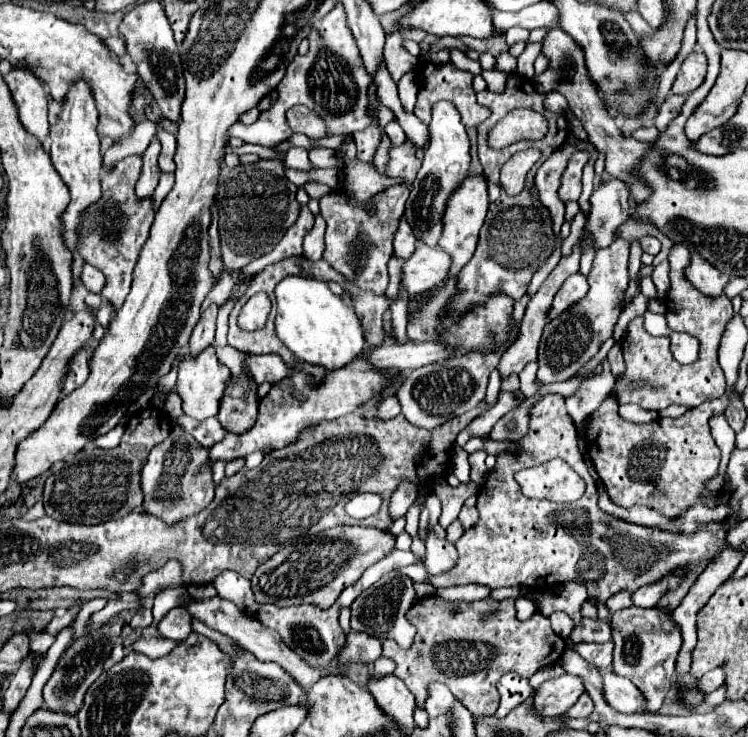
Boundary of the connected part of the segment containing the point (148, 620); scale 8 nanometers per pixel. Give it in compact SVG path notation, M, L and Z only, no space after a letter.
M142 610L142 612L136 612L134 614L134 618L130 620L130 626L132 628L146 628L146 626L150 626L152 624L152 612L150 610Z

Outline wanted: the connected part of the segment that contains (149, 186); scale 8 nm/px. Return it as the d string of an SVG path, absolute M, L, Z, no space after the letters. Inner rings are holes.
M158 136L152 138L150 146L146 148L142 160L144 160L144 168L142 168L142 176L136 184L136 194L140 198L146 198L146 196L152 196L156 184L158 184L158 178L160 178L160 168L158 168L158 154L160 154L160 140Z

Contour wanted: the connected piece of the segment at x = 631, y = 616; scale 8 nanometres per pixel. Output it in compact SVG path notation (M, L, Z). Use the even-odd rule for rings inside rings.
M630 606L624 610L618 610L612 614L612 640L614 640L614 662L612 668L618 676L624 676L632 680L646 696L646 712L658 712L660 704L664 702L672 678L674 678L674 662L680 652L680 628L676 628L676 622L672 620L672 612L664 612L664 608L640 608Z

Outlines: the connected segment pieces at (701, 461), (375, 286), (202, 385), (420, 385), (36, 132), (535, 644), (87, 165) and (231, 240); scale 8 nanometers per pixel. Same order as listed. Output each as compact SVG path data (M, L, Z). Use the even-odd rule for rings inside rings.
M610 394L592 414L586 428L588 454L610 500L624 508L648 504L670 520L696 504L714 508L716 496L706 502L702 500L708 480L718 474L720 466L720 448L710 434L708 418L724 412L726 406L728 398L722 396L720 400L688 410L680 418L658 418L648 424L634 424L618 414L618 400Z
M392 186L376 196L372 196L364 204L356 204L348 198L344 198L340 192L334 192L330 196L324 196L320 200L320 212L326 220L326 248L324 248L324 260L340 274L344 274L350 282L364 290L372 290L374 294L384 294L388 286L388 260L394 252L394 234L400 224L400 218L404 214L404 204L408 200L408 188L406 186ZM366 204L376 206L376 214L368 216L364 212Z
M206 348L200 356L192 358L192 356L182 356L180 360L180 368L178 368L178 386L176 392L182 398L182 408L184 414L196 420L206 420L210 416L216 416L220 410L220 400L224 396L224 388L226 388L226 380L230 378L228 368L224 368L224 364L218 362L214 348Z
M520 298L514 302L514 312L512 312L512 320L510 320L510 326L508 330L508 342L498 348L498 350L492 350L492 352L486 352L486 354L480 354L480 352L466 352L466 354L456 354L454 358L448 358L440 364L428 364L424 368L418 368L418 370L412 370L404 380L402 384L398 386L396 390L396 398L402 406L402 414L404 418L418 426L418 428L436 428L440 424L444 424L446 420L454 418L454 416L460 416L464 412L468 412L470 408L474 408L480 400L484 400L484 394L486 394L486 384L488 384L488 376L490 372L496 368L496 364L500 362L500 356L508 350L508 344L514 342L514 336L516 336L516 330L520 326L520 320L524 316L524 310L526 310L526 304L528 304L528 298Z
M12 68L10 74L4 78L12 100L18 110L20 124L38 140L48 138L48 100L44 94L44 88L38 78L32 76L32 72L22 68Z
M430 596L420 598L406 612L406 618L418 630L412 646L404 650L394 640L386 640L382 654L396 662L394 676L408 686L420 708L426 700L426 684L444 682L474 716L494 714L500 700L496 698L496 682L500 676L514 670L522 678L530 678L540 668L556 664L566 650L564 638L556 636L546 616L534 612L522 622L516 618L510 598L446 602L440 596Z
M74 80L72 88L62 100L62 110L58 114L56 124L50 128L50 160L60 178L70 188L70 204L64 210L62 226L64 232L76 232L80 224L80 214L100 198L100 172L102 172L102 156L100 156L100 136L96 132L98 126L98 110L96 100L92 96L92 86L88 80Z
M258 160L248 168L250 172L240 172L238 178L228 178L218 190L220 244L226 272L236 272L248 262L272 252L300 214L300 204L296 202L298 186L286 178L282 160Z

